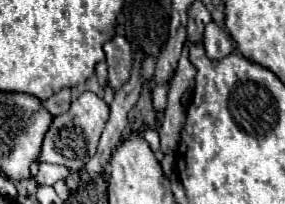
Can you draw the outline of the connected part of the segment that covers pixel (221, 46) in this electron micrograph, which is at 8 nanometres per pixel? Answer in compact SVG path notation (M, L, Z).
M209 22L205 28L205 38L203 38L203 46L205 46L205 54L209 60L219 62L225 56L235 52L235 46L231 42L231 38L227 36L225 30L221 30L215 22Z

